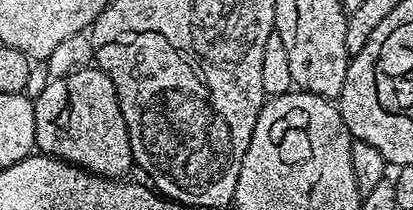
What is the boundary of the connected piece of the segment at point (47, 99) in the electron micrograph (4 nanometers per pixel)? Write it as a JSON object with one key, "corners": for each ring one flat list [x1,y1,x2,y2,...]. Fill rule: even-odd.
{"corners":[[95,65,52,79,34,99,34,133,39,154,53,155,83,171,124,179,134,160,114,81]]}

